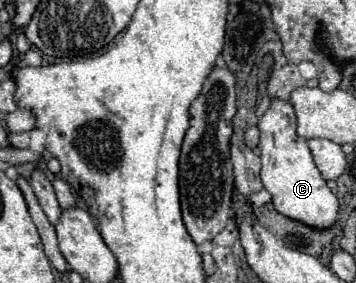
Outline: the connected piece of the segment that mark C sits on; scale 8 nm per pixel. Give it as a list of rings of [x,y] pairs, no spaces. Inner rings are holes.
[[[272,100],[270,102],[270,108],[260,116],[260,122],[258,122],[258,128],[260,128],[260,158],[262,158],[262,170],[260,170],[260,180],[264,184],[264,188],[272,194],[272,204],[274,208],[296,220],[296,222],[302,222],[310,228],[330,228],[336,218],[338,218],[338,210],[340,208],[340,201],[338,200],[338,194],[332,192],[328,188],[326,182],[330,180],[324,180],[312,160],[312,152],[308,148],[308,142],[300,136],[296,136],[296,114],[294,114],[294,108],[290,102],[284,102],[284,100]]]

